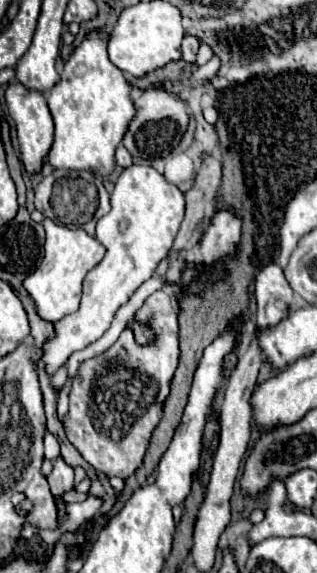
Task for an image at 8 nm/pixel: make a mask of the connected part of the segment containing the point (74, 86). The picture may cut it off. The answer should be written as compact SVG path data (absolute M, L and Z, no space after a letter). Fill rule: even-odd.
M104 28L88 32L66 60L60 82L44 94L56 126L54 144L46 158L54 168L96 170L102 176L114 170L114 150L134 118L134 106L130 98L130 82L108 58L108 38Z

